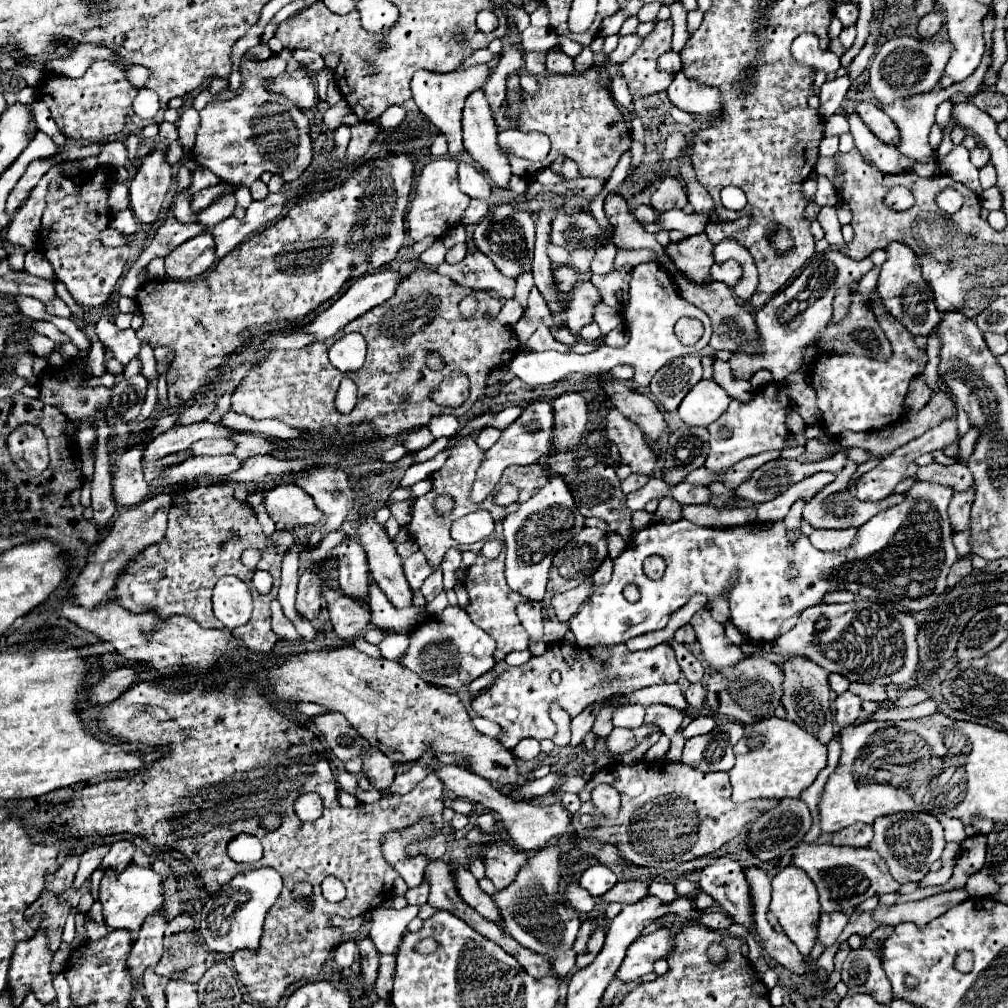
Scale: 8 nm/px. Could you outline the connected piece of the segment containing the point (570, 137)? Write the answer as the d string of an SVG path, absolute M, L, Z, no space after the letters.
M590 67L582 73L572 75L542 75L540 77L540 93L530 97L524 93L526 107L520 113L518 121L508 121L504 117L504 107L500 107L496 115L496 123L500 129L520 129L520 131L540 131L546 133L552 141L552 149L548 157L540 163L530 163L526 159L510 155L510 167L514 175L530 177L532 173L548 167L558 155L566 155L578 163L578 171L582 177L598 177L608 179L618 159L630 149L632 133L628 129L626 117L616 107L610 85L600 83L600 69Z

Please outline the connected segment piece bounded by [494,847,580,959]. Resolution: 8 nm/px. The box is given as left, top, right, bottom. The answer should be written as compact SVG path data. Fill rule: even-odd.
M544 847L536 855L528 859L526 865L520 867L520 873L516 881L494 895L494 901L500 907L504 929L524 947L552 959L558 957L564 951L570 951L576 939L576 933L580 929L580 917L578 913L564 903L558 895L558 881L562 877L560 873L560 849L558 847Z

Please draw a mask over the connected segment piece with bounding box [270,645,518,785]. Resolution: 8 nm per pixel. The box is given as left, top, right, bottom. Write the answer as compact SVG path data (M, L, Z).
M352 645L334 649L334 651L302 653L298 657L288 659L288 663L284 663L274 671L274 679L270 679L270 687L280 699L312 701L330 711L340 711L348 719L348 723L354 725L356 731L360 731L360 735L372 747L380 749L394 763L416 761L424 751L430 751L430 745L432 745L432 751L436 753L460 753L462 757L470 759L470 769L492 783L508 785L518 779L514 755L508 749L504 749L500 741L476 731L464 703L456 693L450 693L446 687L428 685L424 679L408 671L408 667L404 667L398 661L372 659Z

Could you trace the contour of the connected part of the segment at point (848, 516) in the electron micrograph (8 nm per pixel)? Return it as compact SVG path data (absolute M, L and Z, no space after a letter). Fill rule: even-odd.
M848 459L846 467L836 475L836 481L826 485L820 493L816 493L806 505L804 505L804 519L816 527L816 529L844 529L844 527L860 527L870 517L872 511L862 511L856 515L856 509L836 507L836 493L844 491L850 479L850 473L854 473L858 467L856 461ZM852 511L852 513L846 513Z

